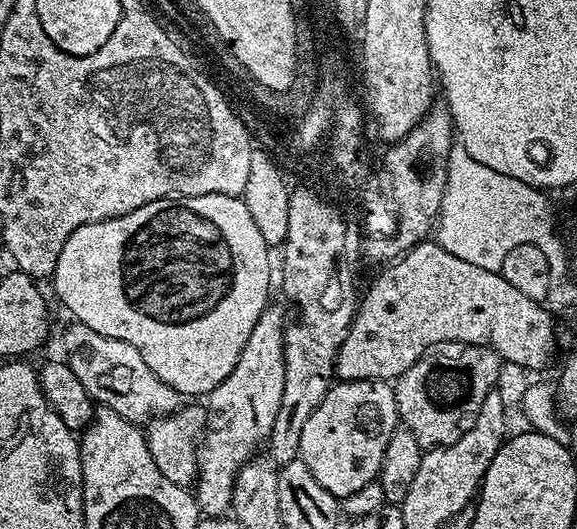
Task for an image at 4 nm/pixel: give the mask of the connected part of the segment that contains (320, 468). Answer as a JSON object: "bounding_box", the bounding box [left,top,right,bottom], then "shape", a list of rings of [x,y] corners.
{"bounding_box":[298,380,400,498],"shape":[[[345,380],[332,383],[325,394],[321,406],[309,414],[305,430],[301,430],[301,446],[298,459],[309,466],[309,474],[329,490],[336,498],[342,498],[361,490],[371,480],[378,477],[381,470],[381,458],[385,458],[385,446],[400,423],[399,407],[395,401],[395,389],[386,380]]]}

